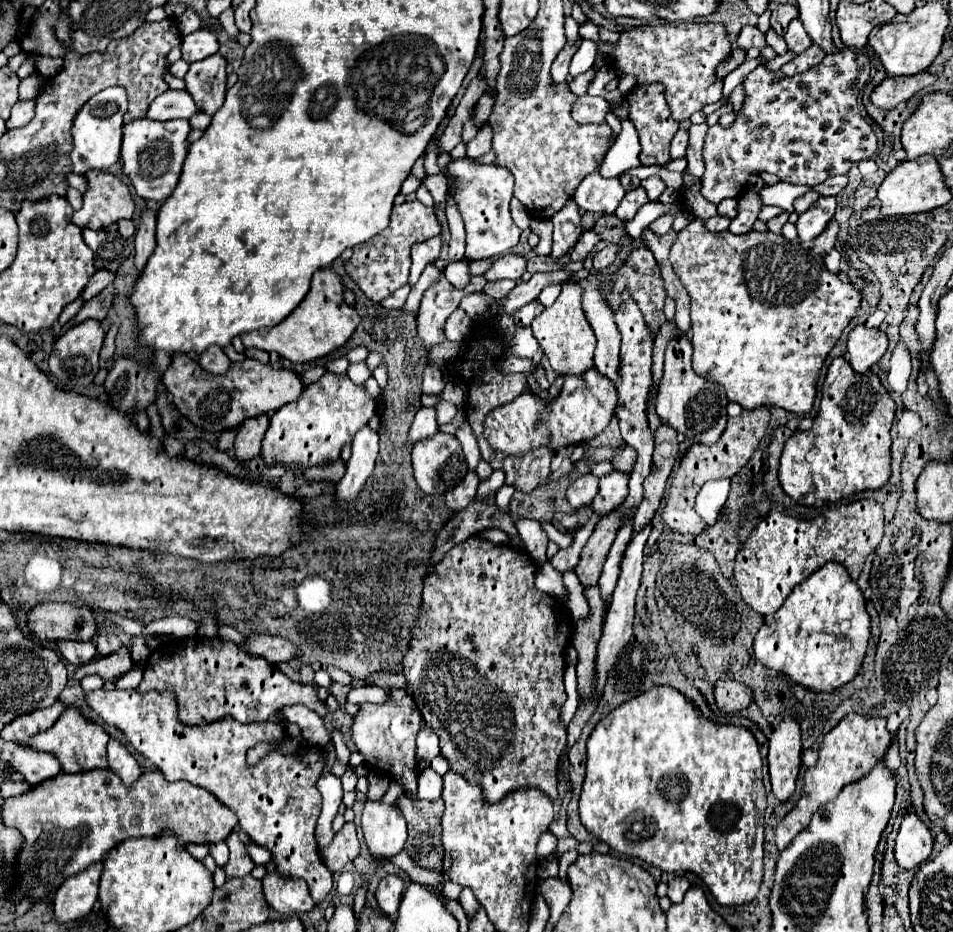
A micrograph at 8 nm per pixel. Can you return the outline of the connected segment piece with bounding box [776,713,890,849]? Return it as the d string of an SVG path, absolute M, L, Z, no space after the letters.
M852 713L852 715L846 715L830 733L826 733L818 749L816 765L808 767L804 773L804 787L802 787L802 795L798 803L776 825L778 849L788 847L792 839L800 831L804 831L804 827L808 827L818 807L834 799L846 783L858 781L862 775L866 775L876 765L876 761L886 753L888 745L890 745L890 733L886 729L886 719L880 719L880 717L862 717Z

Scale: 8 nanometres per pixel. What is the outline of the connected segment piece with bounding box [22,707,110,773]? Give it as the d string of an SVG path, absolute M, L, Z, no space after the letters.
M66 707L64 713L60 715L60 719L48 731L42 731L40 735L28 739L28 743L22 743L22 745L28 745L36 751L54 753L58 757L58 761L62 763L62 771L78 773L78 771L106 769L108 767L108 761L106 761L108 739L110 739L110 735L102 729L102 725L86 719L76 707Z

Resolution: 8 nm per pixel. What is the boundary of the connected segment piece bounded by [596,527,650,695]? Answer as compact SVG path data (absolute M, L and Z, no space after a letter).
M650 527L642 529L632 541L630 545L626 547L626 553L624 553L624 559L622 559L622 573L620 573L620 579L618 579L618 585L612 593L612 603L608 607L608 613L606 613L606 621L604 621L604 631L602 631L602 637L600 637L600 643L598 643L598 661L596 661L596 691L598 695L602 695L602 689L604 689L604 683L606 683L606 673L612 669L612 665L616 663L616 657L618 653L624 649L624 645L630 641L632 637L632 621L634 621L634 597L636 597L636 591L640 587L640 577L642 577L642 549L644 549L644 543L650 535Z

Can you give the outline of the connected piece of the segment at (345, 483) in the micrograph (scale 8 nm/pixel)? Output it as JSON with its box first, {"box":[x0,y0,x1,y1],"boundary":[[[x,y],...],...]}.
{"box":[338,427,378,505],"boundary":[[[362,427],[352,441],[352,457],[346,463],[346,475],[338,483],[338,503],[348,505],[352,503],[360,489],[364,487],[366,479],[374,471],[374,463],[378,457],[378,433],[370,427]]]}

